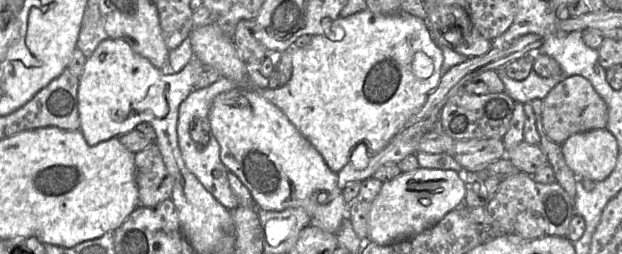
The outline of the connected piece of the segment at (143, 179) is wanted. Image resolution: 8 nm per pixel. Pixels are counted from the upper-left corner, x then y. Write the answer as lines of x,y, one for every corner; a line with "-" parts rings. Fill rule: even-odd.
156,143
134,154
134,167
138,207
151,207
171,199
173,178

